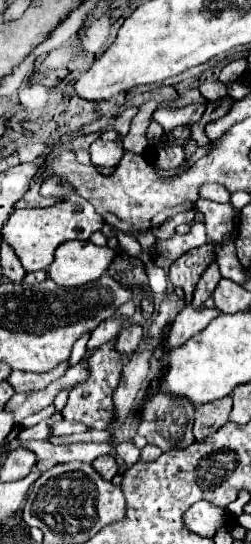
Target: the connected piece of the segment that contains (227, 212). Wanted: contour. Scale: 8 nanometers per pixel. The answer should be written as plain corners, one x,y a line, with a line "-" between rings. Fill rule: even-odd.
199,199
195,203
195,209
205,215
203,223
207,227
207,243
219,245
223,239
227,239
227,233
231,235
235,231
235,211
231,209
229,203
223,205
223,203

